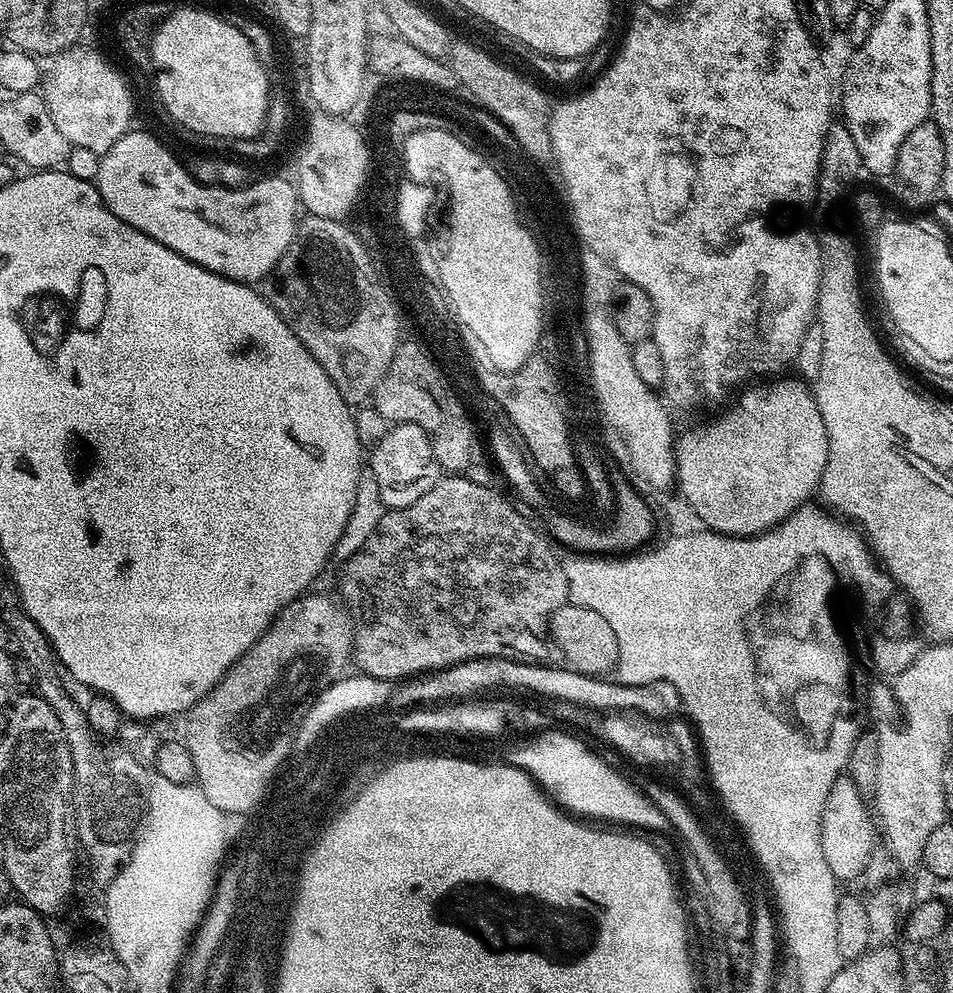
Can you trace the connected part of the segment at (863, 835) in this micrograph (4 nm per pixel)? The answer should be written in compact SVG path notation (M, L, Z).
M841 778L830 786L830 794L826 794L826 806L822 806L820 819L820 841L822 842L822 858L826 858L826 866L830 866L830 874L834 874L837 882L863 877L866 866L870 862L870 854L878 846L878 824L870 811L869 801L854 786L850 778Z

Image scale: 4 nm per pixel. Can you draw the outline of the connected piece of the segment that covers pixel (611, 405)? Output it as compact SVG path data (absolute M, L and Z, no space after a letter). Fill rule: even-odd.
M600 312L588 316L588 328L583 332L592 332L592 358L586 362L586 368L592 371L592 392L600 403L601 414L616 427L613 429L619 436L627 437L632 461L642 473L643 483L653 490L671 489L676 479L676 449L665 401L638 378L632 357L633 345L627 344L622 334L616 336L618 326L614 326L614 322L608 324L608 316L600 316Z

